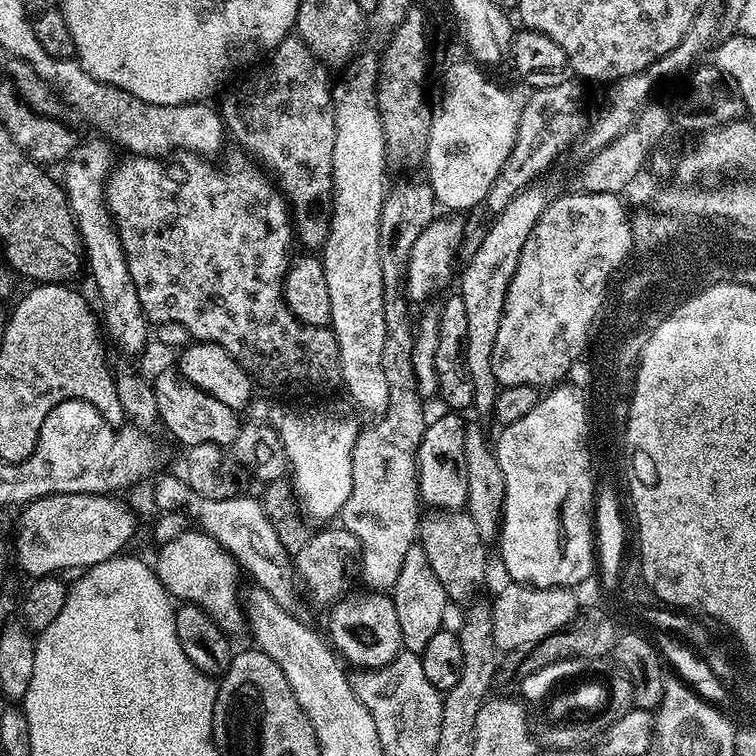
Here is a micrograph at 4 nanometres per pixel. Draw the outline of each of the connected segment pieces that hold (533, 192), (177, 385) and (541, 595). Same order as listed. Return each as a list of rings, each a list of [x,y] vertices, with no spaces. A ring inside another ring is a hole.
[[[528,185],[507,203],[505,210],[493,217],[494,222],[488,230],[486,228],[483,231],[478,247],[471,251],[471,257],[460,276],[458,293],[467,315],[466,345],[462,361],[473,386],[473,407],[485,416],[491,413],[500,389],[497,379],[494,378],[492,356],[509,282],[517,269],[526,238],[550,203],[550,195],[538,185]]]
[[[177,369],[166,370],[153,379],[156,413],[161,425],[183,445],[189,448],[202,443],[214,443],[223,448],[231,447],[237,440],[242,427],[239,411],[223,405],[218,399],[206,394],[200,387],[194,386],[182,377]]]
[[[515,582],[505,583],[505,588],[491,601],[492,633],[501,653],[516,652],[519,648],[531,649],[559,628],[565,628],[576,616],[578,605],[566,588],[534,588]]]

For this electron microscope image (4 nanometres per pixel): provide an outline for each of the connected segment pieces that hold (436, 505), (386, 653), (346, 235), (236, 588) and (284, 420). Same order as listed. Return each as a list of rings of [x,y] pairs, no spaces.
[[[445,414],[429,423],[416,451],[416,471],[420,478],[420,499],[436,510],[458,510],[465,505],[467,471],[464,448],[465,421],[459,415]]]
[[[363,591],[357,596],[345,595],[331,605],[329,612],[332,613],[328,616],[328,628],[332,631],[330,643],[349,665],[356,664],[352,666],[357,669],[384,668],[404,648],[402,626],[398,626],[398,610],[394,610],[394,602],[387,591]]]
[[[361,51],[351,65],[352,77],[345,84],[337,83],[332,89],[334,106],[334,174],[332,175],[332,221],[328,238],[322,249],[326,270],[326,287],[330,290],[331,330],[338,342],[340,378],[342,388],[352,395],[355,407],[361,413],[369,412],[372,418],[384,415],[388,405],[386,370],[382,366],[382,350],[386,346],[386,318],[384,302],[386,289],[382,278],[382,262],[378,262],[378,222],[382,206],[388,196],[390,165],[380,107],[376,101],[376,81],[380,79],[381,57]]]
[[[191,530],[173,541],[159,545],[158,552],[160,557],[154,563],[154,571],[170,597],[204,608],[224,633],[245,631],[246,612],[242,607],[242,588],[240,592],[242,569],[217,540],[205,532]]]
[[[260,398],[253,399],[251,412],[253,421],[269,424],[282,438],[299,511],[312,520],[324,520],[320,522],[331,521],[328,520],[331,516],[332,519],[339,517],[341,506],[350,498],[352,451],[362,431],[362,424],[356,421],[357,413],[344,408],[312,408],[309,412],[299,412]]]

